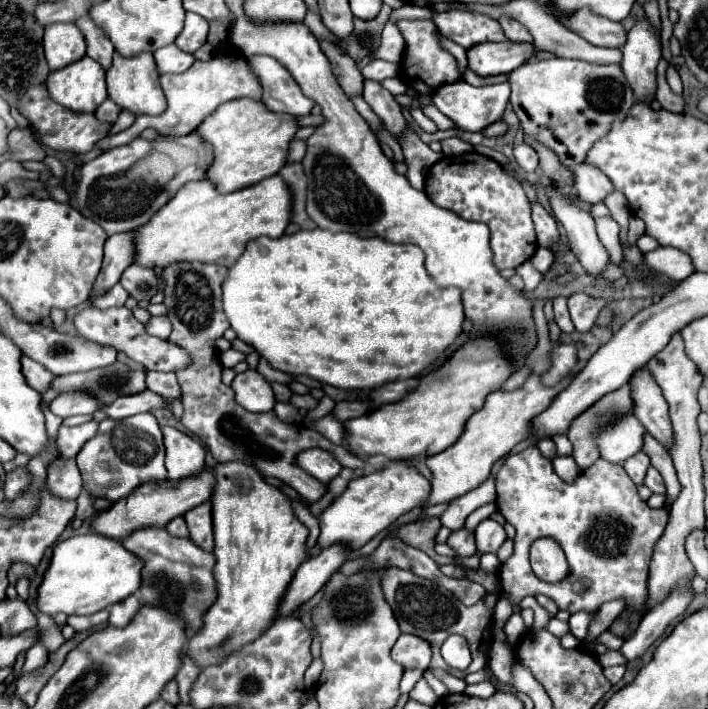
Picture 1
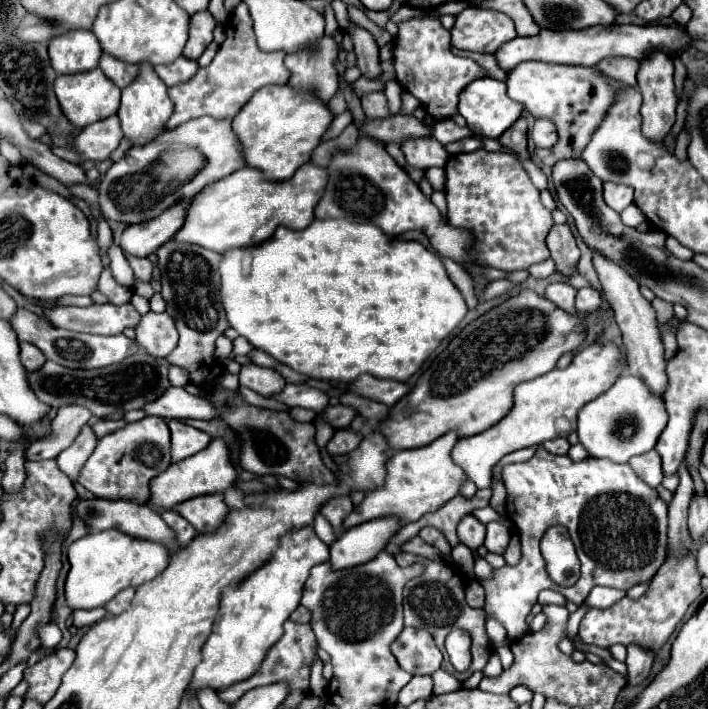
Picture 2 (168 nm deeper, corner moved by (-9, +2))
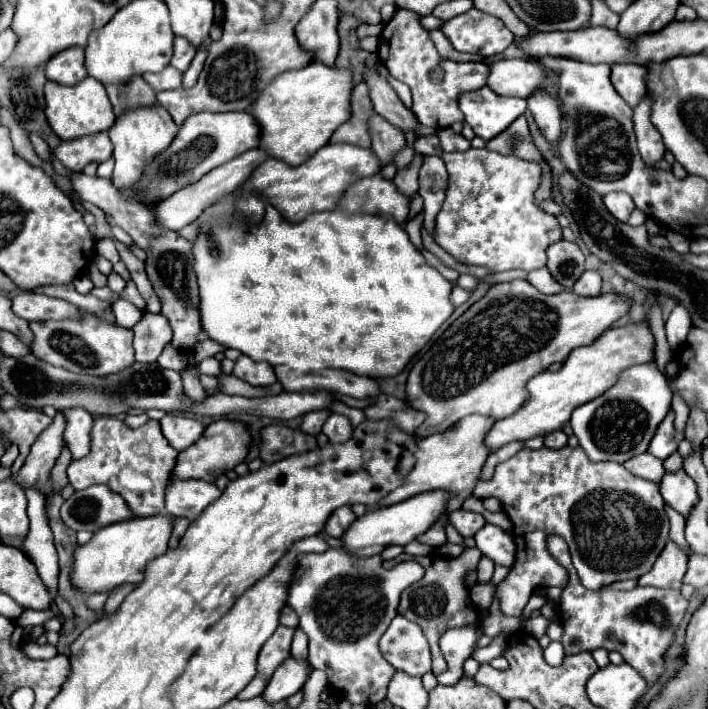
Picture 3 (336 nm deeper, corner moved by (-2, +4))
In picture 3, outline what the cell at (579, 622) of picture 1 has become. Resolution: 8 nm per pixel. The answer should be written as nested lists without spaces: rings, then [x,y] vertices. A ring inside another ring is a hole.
[[[551,536],[549,550],[555,560],[569,572],[569,584],[563,588],[561,602],[557,604],[559,622],[563,626],[561,644],[565,654],[569,656],[579,652],[593,652],[597,648],[605,648],[609,652],[617,650],[623,660],[645,678],[649,686],[655,684],[665,672],[665,654],[671,648],[675,632],[687,612],[687,600],[681,596],[681,592],[659,590],[651,586],[637,586],[627,592],[611,590],[609,586],[601,590],[587,590],[577,578],[569,548],[563,538]]]

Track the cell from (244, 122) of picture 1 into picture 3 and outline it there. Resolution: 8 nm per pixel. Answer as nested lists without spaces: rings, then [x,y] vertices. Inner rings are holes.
[[[313,60],[301,70],[279,74],[267,90],[259,96],[259,102],[251,106],[251,114],[261,126],[261,146],[269,156],[287,162],[289,166],[303,164],[323,144],[329,144],[333,132],[345,124],[351,116],[353,74],[349,68],[327,66]]]

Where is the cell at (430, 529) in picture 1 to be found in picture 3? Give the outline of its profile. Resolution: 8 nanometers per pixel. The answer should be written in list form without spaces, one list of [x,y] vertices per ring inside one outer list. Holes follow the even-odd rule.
[[[437,522],[435,526],[431,526],[431,530],[427,530],[425,534],[421,534],[417,540],[419,540],[421,544],[431,546],[431,548],[439,548],[439,546],[443,546],[443,544],[447,542],[447,536],[445,536],[445,526]]]

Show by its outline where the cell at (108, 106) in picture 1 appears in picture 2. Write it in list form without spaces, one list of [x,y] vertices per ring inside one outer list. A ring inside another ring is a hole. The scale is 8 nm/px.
[[[116,114],[98,120],[90,126],[86,126],[80,136],[76,138],[72,148],[58,148],[52,146],[52,152],[68,162],[80,164],[86,160],[104,160],[112,154],[112,150],[120,144],[122,140],[122,126]]]

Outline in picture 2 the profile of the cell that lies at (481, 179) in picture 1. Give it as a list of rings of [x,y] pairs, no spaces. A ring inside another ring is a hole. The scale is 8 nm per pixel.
[[[480,148],[470,154],[450,156],[444,192],[448,200],[448,222],[468,228],[476,236],[474,254],[480,264],[512,272],[526,270],[550,258],[546,236],[554,224],[552,214],[544,208],[540,190],[512,154]]]

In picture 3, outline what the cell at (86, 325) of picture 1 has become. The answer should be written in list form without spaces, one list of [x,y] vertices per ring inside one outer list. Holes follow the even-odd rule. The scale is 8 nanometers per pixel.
[[[19,292],[13,298],[13,312],[27,320],[27,322],[37,322],[37,320],[59,320],[59,318],[75,318],[79,316],[79,308],[69,304],[67,300],[59,298],[49,298],[45,294],[35,294],[35,292]]]

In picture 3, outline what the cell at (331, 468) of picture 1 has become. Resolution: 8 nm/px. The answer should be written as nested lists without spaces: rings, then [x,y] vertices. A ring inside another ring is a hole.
[[[333,412],[323,424],[323,434],[329,438],[329,442],[347,442],[353,434],[353,426],[347,416]]]

